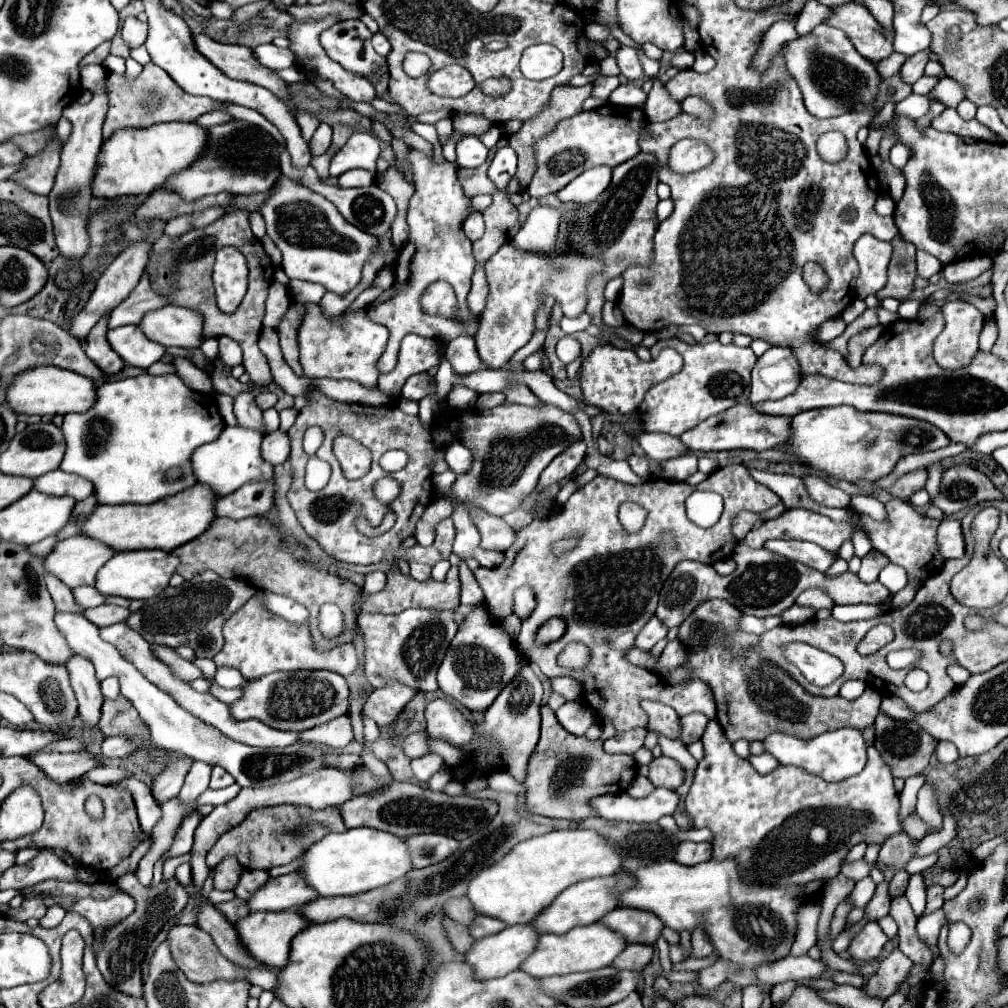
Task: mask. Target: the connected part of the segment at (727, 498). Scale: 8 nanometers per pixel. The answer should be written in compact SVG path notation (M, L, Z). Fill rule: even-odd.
M718 468L702 484L698 484L698 488L664 478L652 478L642 486L632 486L614 478L596 476L570 496L558 518L534 520L522 528L512 548L506 550L504 564L498 568L478 568L474 576L484 590L488 610L494 618L502 620L512 614L514 590L524 584L534 588L538 604L536 612L528 620L522 620L522 630L518 634L520 652L530 662L536 662L548 678L574 676L574 680L584 684L584 700L598 714L602 724L614 726L616 734L632 728L646 728L648 716L644 716L644 710L640 708L642 698L668 704L680 716L702 712L708 718L714 718L716 704L706 682L696 678L676 686L666 684L666 680L662 680L656 672L630 664L626 660L626 652L634 646L638 632L656 612L662 588L660 574L670 574L682 560L712 564L714 554L718 558L720 552L724 552L722 556L728 558L738 542L732 534L732 520L744 510L764 512L778 502L780 498L768 486L758 484L746 472L746 468ZM694 490L712 490L724 498L724 514L712 528L700 528L686 516L684 500ZM626 500L638 502L648 510L646 524L638 534L628 534L618 522L618 506ZM568 532L582 532L580 540L576 548L556 556L552 552L552 544L566 538ZM664 532L674 536L674 550L666 550L662 546ZM552 616L566 620L568 626L564 636L550 644L536 644L538 628ZM570 642L584 642L588 648L592 648L592 662L586 670L568 672L556 664L558 654Z

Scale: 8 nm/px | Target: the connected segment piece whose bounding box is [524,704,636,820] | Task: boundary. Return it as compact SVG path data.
M542 706L542 734L540 742L528 762L526 802L534 814L550 818L584 820L598 816L590 808L590 800L604 794L624 794L636 776L636 762L628 754L606 754L600 740L588 740L584 736L568 734L556 720L554 712Z

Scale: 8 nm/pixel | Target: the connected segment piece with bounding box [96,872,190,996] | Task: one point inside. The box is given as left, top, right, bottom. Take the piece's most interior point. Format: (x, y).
(120, 959)

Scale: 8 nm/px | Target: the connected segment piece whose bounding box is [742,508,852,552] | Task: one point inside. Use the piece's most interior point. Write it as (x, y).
(798, 523)

